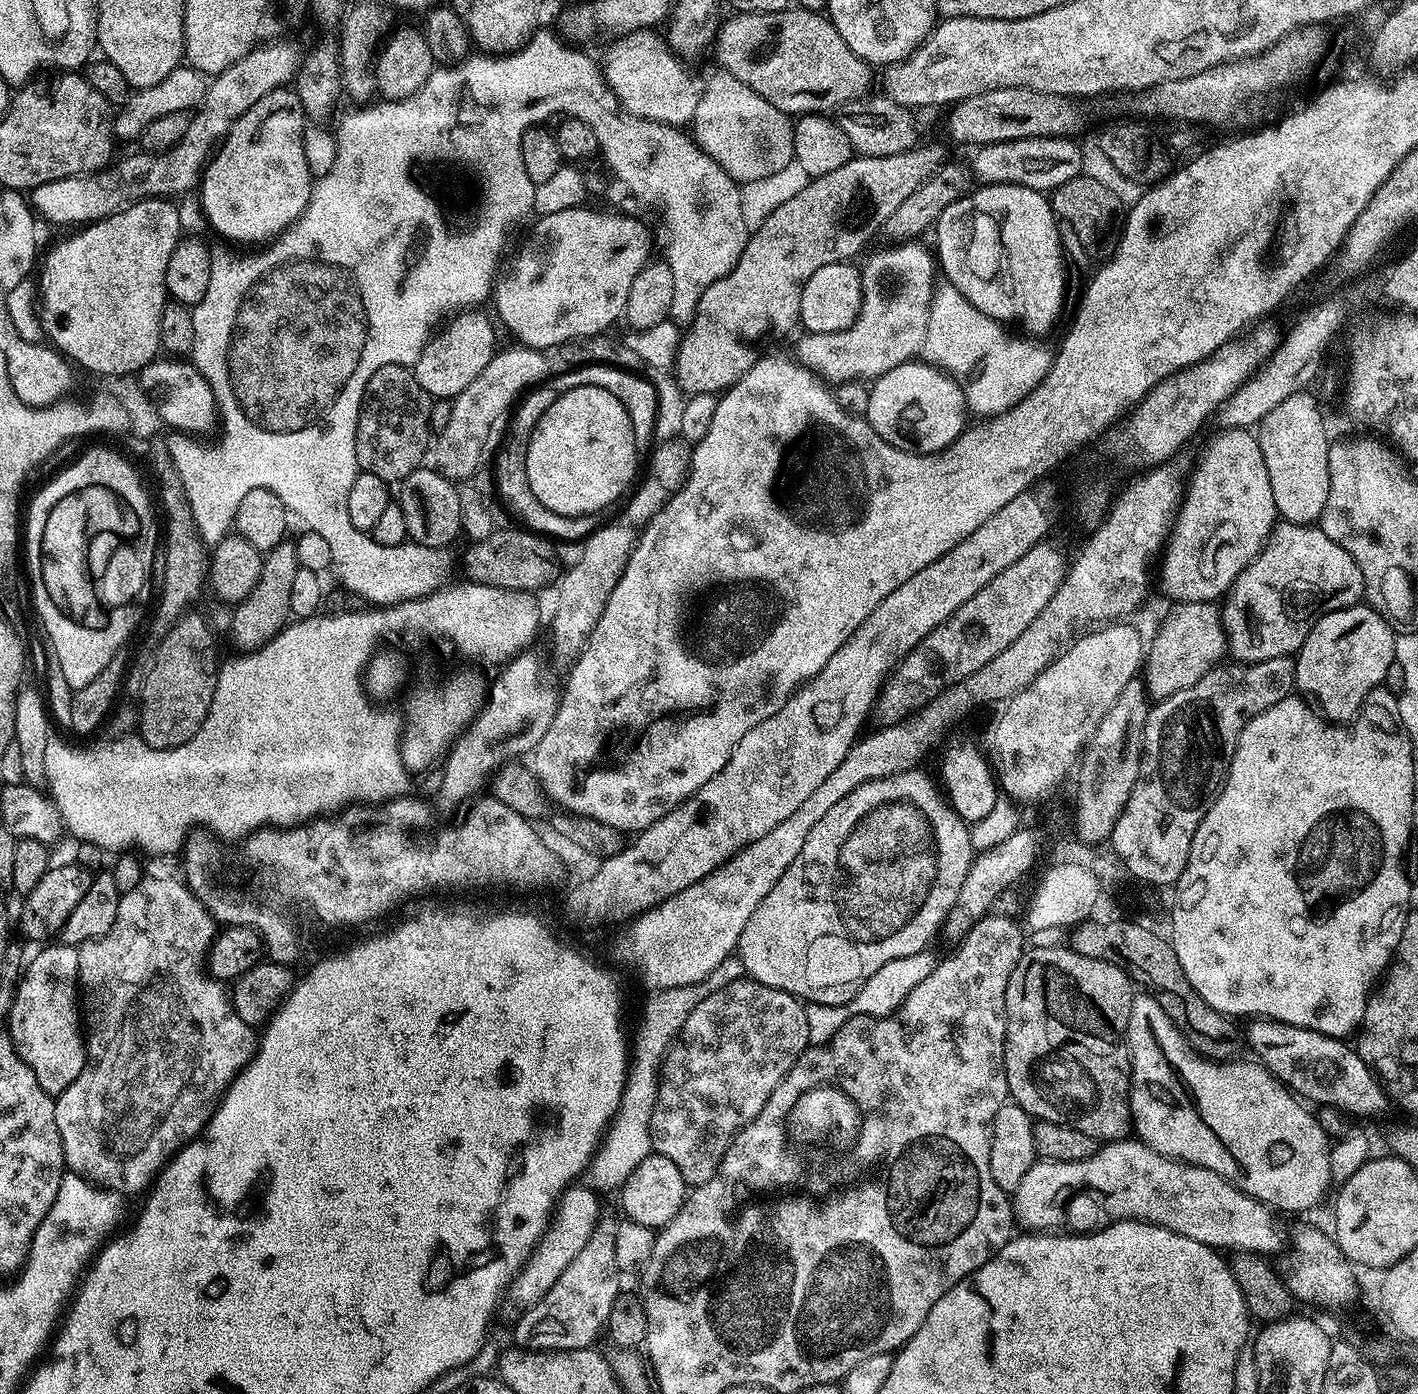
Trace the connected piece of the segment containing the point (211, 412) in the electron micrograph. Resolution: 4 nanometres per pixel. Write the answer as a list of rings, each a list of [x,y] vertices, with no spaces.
[[[157,358],[140,369],[139,386],[149,393],[156,392],[157,398],[160,399],[159,419],[164,419],[169,424],[169,429],[196,434],[199,428],[206,427],[217,415],[218,409],[216,400],[212,397],[212,388],[208,385],[208,379],[196,369],[195,364],[180,358],[164,359],[168,360]]]

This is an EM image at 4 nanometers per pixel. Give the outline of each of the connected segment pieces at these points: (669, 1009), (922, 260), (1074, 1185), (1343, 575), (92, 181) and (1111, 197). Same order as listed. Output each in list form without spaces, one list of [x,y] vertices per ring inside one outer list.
[[[731,954],[730,956],[726,957],[726,959],[722,962],[718,962],[718,966],[714,967],[712,973],[710,973],[705,979],[703,983],[686,985],[684,988],[681,988],[676,991],[657,991],[655,994],[649,995],[648,997],[648,1005],[644,1008],[644,1013],[640,1016],[640,1025],[636,1028],[636,1037],[631,1037],[630,1040],[630,1063],[627,1065],[626,1068],[626,1079],[624,1081],[624,1092],[620,1095],[620,1104],[616,1107],[615,1115],[612,1117],[586,1171],[583,1173],[582,1180],[587,1187],[593,1190],[601,1190],[600,1188],[613,1188],[613,1190],[619,1190],[623,1188],[624,1183],[626,1182],[626,1178],[630,1178],[630,1174],[634,1174],[634,1170],[638,1166],[638,1162],[642,1162],[642,1158],[646,1158],[647,1156],[653,1155],[654,1149],[652,1146],[652,1139],[650,1138],[650,1114],[654,1110],[654,1102],[656,1101],[656,1091],[658,1090],[658,1086],[660,1085],[660,1065],[664,1062],[664,1053],[668,1051],[669,1048],[672,1047],[672,1042],[676,1038],[677,1029],[674,1027],[674,1020],[672,1024],[672,1015],[675,1012],[680,1012],[679,1014],[686,1014],[691,1008],[694,1007],[695,1004],[698,1003],[702,998],[706,998],[710,994],[714,994],[714,990],[722,990],[726,986],[730,986],[730,982],[734,982],[735,980],[741,979],[745,975],[744,970],[744,963],[740,961],[739,955]]]
[[[920,242],[909,243],[897,243],[895,246],[883,247],[882,252],[876,252],[869,258],[865,264],[862,264],[862,306],[860,307],[860,313],[858,318],[852,325],[846,330],[841,332],[810,332],[805,331],[804,337],[796,344],[796,353],[794,353],[795,359],[804,367],[809,368],[815,376],[820,380],[827,382],[829,385],[835,386],[835,384],[848,384],[851,380],[868,380],[867,382],[875,381],[876,377],[886,374],[890,370],[894,370],[900,364],[907,364],[913,359],[912,356],[921,351],[924,347],[924,338],[926,336],[926,326],[928,325],[928,314],[930,312],[930,306],[932,305],[932,293],[934,291],[934,279],[932,280],[932,268],[934,272],[934,256],[931,251],[928,252],[923,248]]]
[[[1139,1138],[1101,1143],[1094,1154],[1074,1162],[1037,1159],[1030,1170],[1026,1170],[1022,1182],[1018,1182],[1011,1201],[1015,1223],[1019,1227],[1021,1224],[1024,1227],[1021,1229],[1032,1234],[1052,1234],[1057,1230],[1068,1234],[1087,1234],[1109,1228],[1111,1224],[1123,1220],[1141,1220],[1143,1224],[1157,1224],[1166,1230],[1174,1230],[1174,1234],[1194,1238],[1194,1242],[1202,1242],[1217,1250],[1232,1248],[1233,1253],[1269,1254],[1280,1246],[1280,1232],[1272,1217],[1275,1216],[1273,1209],[1268,1205],[1247,1196],[1229,1180],[1214,1174],[1214,1170],[1158,1154]]]
[[[1287,522],[1277,523],[1273,527],[1272,532],[1267,536],[1263,547],[1256,553],[1256,557],[1252,559],[1251,564],[1247,564],[1244,567],[1242,574],[1234,581],[1231,588],[1228,589],[1226,595],[1223,597],[1222,619],[1224,621],[1224,639],[1227,651],[1230,653],[1230,656],[1236,659],[1233,661],[1246,664],[1257,664],[1263,660],[1278,658],[1279,656],[1292,656],[1300,651],[1302,642],[1306,642],[1306,634],[1310,634],[1310,630],[1314,626],[1314,622],[1318,622],[1318,618],[1322,618],[1339,608],[1351,608],[1353,604],[1361,603],[1363,596],[1364,579],[1362,578],[1362,570],[1358,570],[1358,562],[1354,562],[1351,554],[1346,550],[1342,550],[1342,546],[1338,546],[1338,542],[1330,539],[1319,526],[1290,524]]]
[[[272,44],[269,48],[253,48],[238,62],[234,62],[234,66],[211,77],[207,99],[191,117],[188,134],[179,143],[157,153],[139,150],[93,173],[81,173],[79,176],[43,183],[31,189],[30,204],[33,211],[41,219],[44,217],[56,224],[80,226],[104,220],[140,200],[172,198],[174,194],[195,189],[210,157],[234,126],[234,122],[238,122],[238,118],[242,118],[242,114],[246,114],[246,110],[250,110],[258,98],[266,98],[266,94],[274,89],[285,87],[293,76],[292,52],[286,45]]]
[[[1081,174],[1070,178],[1070,182],[1062,182],[1062,186],[1051,189],[1050,203],[1061,221],[1069,220],[1072,223],[1071,235],[1078,238],[1083,251],[1111,254],[1120,245],[1126,204],[1120,201],[1119,194],[1110,185],[1103,184],[1098,177]]]

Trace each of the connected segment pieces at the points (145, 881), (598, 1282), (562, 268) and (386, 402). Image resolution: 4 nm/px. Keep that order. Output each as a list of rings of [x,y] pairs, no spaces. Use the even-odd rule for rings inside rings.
[[[148,874],[137,882],[134,890],[121,895],[118,902],[118,918],[114,918],[114,926],[110,926],[107,934],[99,940],[88,940],[85,944],[79,945],[78,984],[82,989],[82,1020],[86,1025],[86,1059],[82,1074],[78,1074],[78,1078],[65,1092],[55,1097],[54,1118],[58,1122],[58,1134],[62,1138],[65,1165],[107,1191],[121,1194],[140,1191],[143,1193],[173,1155],[189,1140],[195,1140],[208,1127],[218,1101],[256,1054],[258,1036],[257,1033],[252,1033],[255,1032],[253,1025],[238,1018],[238,1014],[232,1011],[229,989],[221,981],[210,978],[206,971],[208,949],[211,948],[217,931],[217,921],[212,919],[208,907],[196,897],[187,883],[180,881],[179,884],[176,880],[163,880],[160,876]]]
[[[601,1215],[586,1246],[582,1246],[582,1251],[574,1254],[570,1266],[558,1274],[558,1282],[546,1290],[544,1297],[534,1307],[521,1315],[524,1317],[516,1324],[517,1345],[533,1350],[568,1352],[572,1348],[586,1348],[597,1343],[596,1335],[605,1331],[610,1306],[614,1306],[614,1298],[622,1290],[614,1258],[617,1239],[617,1217]]]
[[[569,206],[566,209],[553,212],[545,211],[546,214],[532,228],[528,241],[516,252],[516,257],[508,264],[508,269],[501,271],[494,281],[494,297],[496,296],[496,312],[500,320],[517,336],[519,343],[525,348],[539,348],[541,350],[555,349],[562,342],[573,340],[576,336],[598,336],[609,331],[608,327],[624,315],[624,303],[630,294],[630,282],[641,272],[645,264],[649,263],[648,244],[636,233],[636,224],[628,216],[619,216],[616,212],[595,212],[587,206]]]
[[[387,364],[375,372],[360,405],[360,422],[356,426],[359,471],[378,474],[378,478],[389,482],[403,482],[410,473],[417,471],[424,455],[430,452],[428,423],[432,401],[433,397],[418,386],[415,375],[405,365]]]

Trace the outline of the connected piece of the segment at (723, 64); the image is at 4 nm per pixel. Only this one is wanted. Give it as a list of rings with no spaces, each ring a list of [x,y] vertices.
[[[789,6],[777,12],[736,12],[721,23],[716,33],[715,52],[721,69],[762,94],[770,106],[789,114],[828,114],[852,100],[865,99],[873,91],[873,65],[858,58],[858,54],[846,46],[842,34],[838,34],[823,11],[812,12],[808,8]]]

